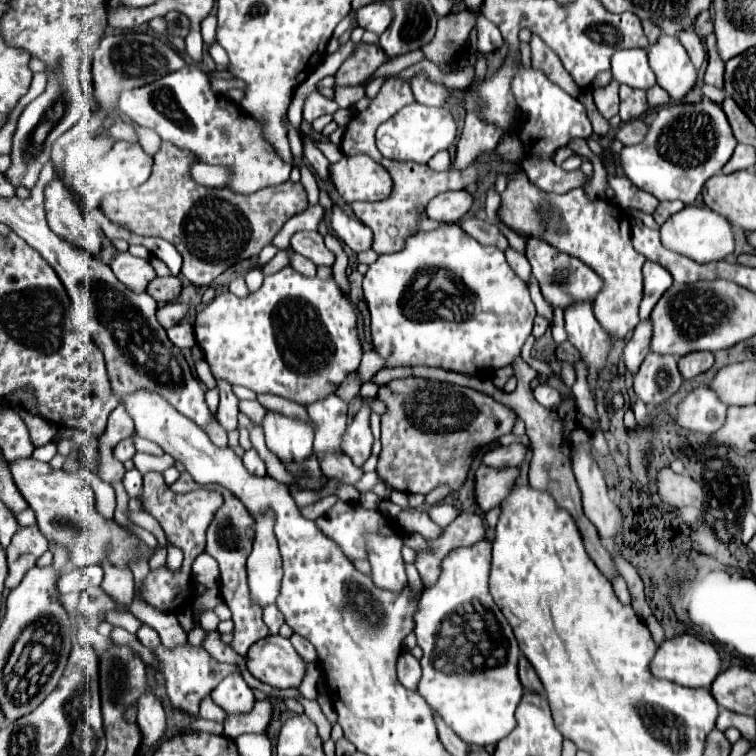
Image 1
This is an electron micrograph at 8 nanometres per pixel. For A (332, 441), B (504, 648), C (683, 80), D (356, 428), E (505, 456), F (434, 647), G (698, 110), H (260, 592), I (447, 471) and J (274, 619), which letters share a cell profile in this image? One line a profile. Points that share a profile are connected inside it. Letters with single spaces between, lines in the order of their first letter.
A
B F
C
D
E
G
H
I
J

